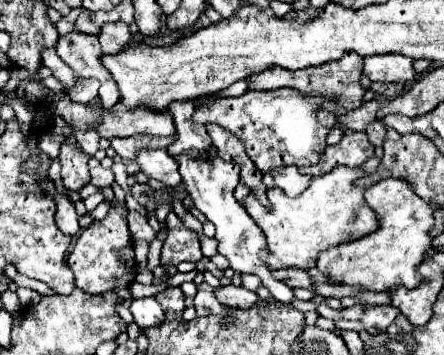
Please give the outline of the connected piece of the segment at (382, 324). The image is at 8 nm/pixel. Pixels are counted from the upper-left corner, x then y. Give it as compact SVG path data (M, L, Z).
M367 306L361 316L361 324L369 334L383 332L399 314L399 308L395 306Z

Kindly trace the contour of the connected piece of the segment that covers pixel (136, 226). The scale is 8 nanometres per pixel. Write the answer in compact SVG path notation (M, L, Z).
M131 212L129 214L129 230L131 230L131 236L135 240L147 240L147 242L153 242L155 240L155 230L149 226L149 222L137 214L137 212Z

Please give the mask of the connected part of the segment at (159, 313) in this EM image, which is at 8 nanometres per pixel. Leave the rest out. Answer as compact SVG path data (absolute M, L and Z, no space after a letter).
M151 296L151 298L133 298L131 302L131 314L135 318L135 322L141 326L141 328L147 328L147 326L157 326L161 324L161 320L165 320L165 314L159 306L159 302Z

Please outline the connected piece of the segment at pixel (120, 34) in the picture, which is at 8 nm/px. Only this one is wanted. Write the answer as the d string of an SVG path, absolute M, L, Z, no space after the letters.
M113 22L113 24L101 26L101 34L97 34L97 38L101 42L103 54L113 54L113 52L121 52L121 48L129 46L131 32L125 22Z

